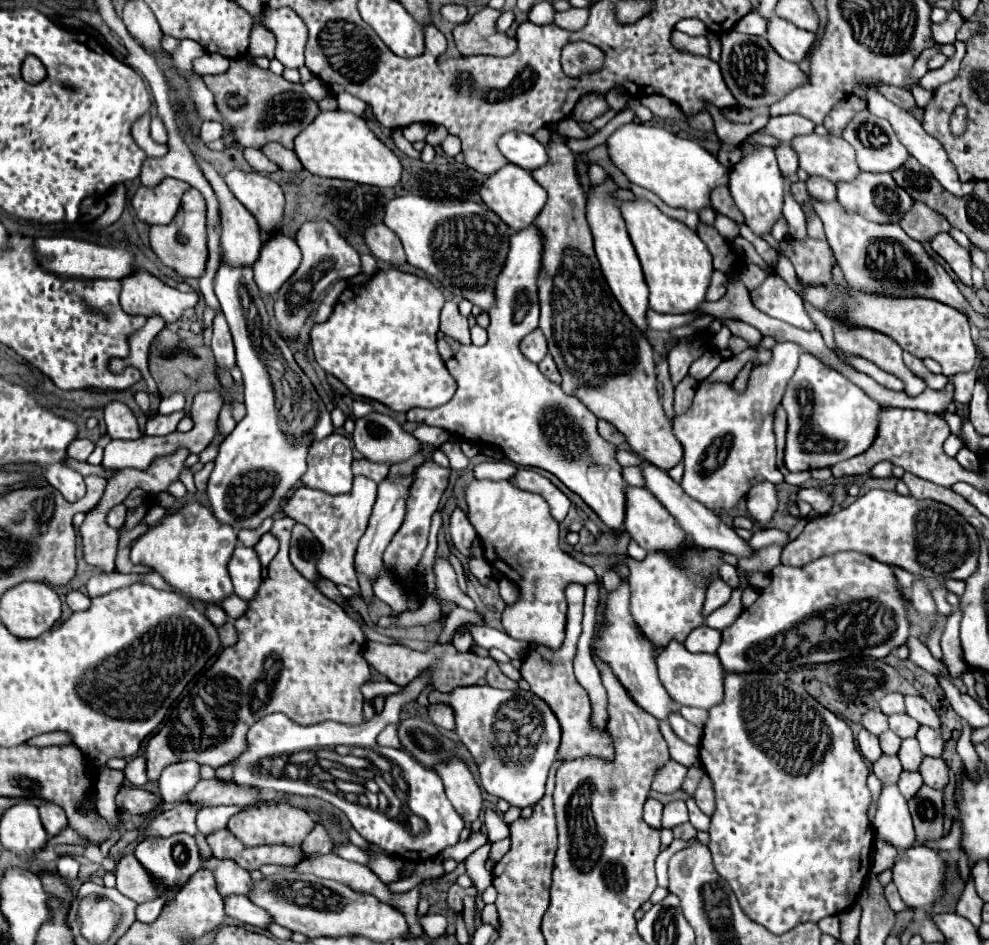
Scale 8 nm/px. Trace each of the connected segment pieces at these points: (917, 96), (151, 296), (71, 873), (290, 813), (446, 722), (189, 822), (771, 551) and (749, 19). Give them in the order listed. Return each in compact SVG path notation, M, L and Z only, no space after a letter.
M916 86L911 90L913 97L915 99L916 105L920 108L925 108L925 106L930 102L933 94L925 89Z
M145 270L121 280L121 284L121 306L127 314L159 314L165 322L173 322L183 310L195 308L199 302L199 294L195 290L183 294L171 286L161 284L161 280L147 274Z
M61 856L57 862L57 870L67 882L73 882L77 878L77 872L79 872L79 862L71 856Z
M259 804L243 808L239 814L229 818L229 830L245 844L245 846L269 846L269 844L301 844L305 836L313 830L315 822L299 808L281 804Z
M431 704L429 718L433 720L435 726L455 730L455 714L453 714L451 706L447 706L447 704Z
M187 802L173 804L173 808L155 814L155 818L143 828L143 840L145 838L169 838L179 832L195 836L197 834L197 826L195 826L197 812L199 812L197 806L189 806Z
M773 544L773 546L765 546L761 550L757 550L753 556L749 558L741 558L739 560L739 578L743 582L743 588L749 586L749 582L745 580L743 572L749 572L749 570L759 570L759 572L769 572L771 568L775 568L780 564L781 552L783 546L779 544Z
M751 12L751 16L745 16L745 18L741 18L741 20L735 24L735 28L733 28L733 30L741 32L741 34L765 36L765 28L767 28L767 22L765 22L765 20L763 20L759 14Z

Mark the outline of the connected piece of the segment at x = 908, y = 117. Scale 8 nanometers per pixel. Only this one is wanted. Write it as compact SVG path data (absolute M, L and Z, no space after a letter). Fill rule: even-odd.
M869 90L869 110L871 110L875 116L885 118L885 120L891 122L891 126L893 126L893 130L895 130L899 142L909 150L911 156L915 156L915 158L917 158L917 160L919 160L919 162L921 162L921 164L939 180L939 184L941 184L947 192L951 192L951 194L957 196L957 198L963 198L961 182L959 182L957 172L955 172L951 160L947 158L943 146L939 144L939 140L935 140L935 138L929 136L923 128L919 128L919 122L915 120L915 116L913 116L909 110L903 110L903 108L895 106L895 104L887 100L887 98L883 98L883 96L881 96L879 92L875 92L875 90Z

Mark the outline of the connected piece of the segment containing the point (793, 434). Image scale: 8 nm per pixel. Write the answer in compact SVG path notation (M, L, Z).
M801 354L799 366L787 384L781 406L787 412L785 466L789 472L831 468L841 460L869 450L877 436L881 404L871 400L859 386L813 354Z

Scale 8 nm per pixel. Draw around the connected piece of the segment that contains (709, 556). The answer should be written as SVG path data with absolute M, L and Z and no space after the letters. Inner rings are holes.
M689 548L677 562L671 562L665 554L649 552L643 562L629 560L629 586L631 586L631 616L635 624L641 628L645 638L653 642L653 646L667 646L671 640L683 642L687 634L701 626L705 620L701 616L701 608L705 602L707 586L719 578L717 564L721 562L719 550L701 550Z

